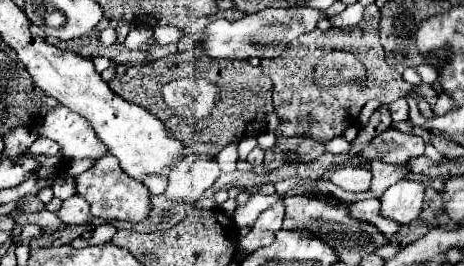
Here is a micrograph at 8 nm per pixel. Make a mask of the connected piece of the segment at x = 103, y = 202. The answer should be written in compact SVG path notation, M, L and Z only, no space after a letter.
M112 155L98 159L88 171L80 173L76 177L76 187L78 187L78 195L90 203L90 213L96 219L102 219L102 221L122 219L122 221L132 221L132 223L140 223L140 221L148 219L148 213L150 213L148 187L126 177L126 173L122 173L122 169L118 165L118 159Z

